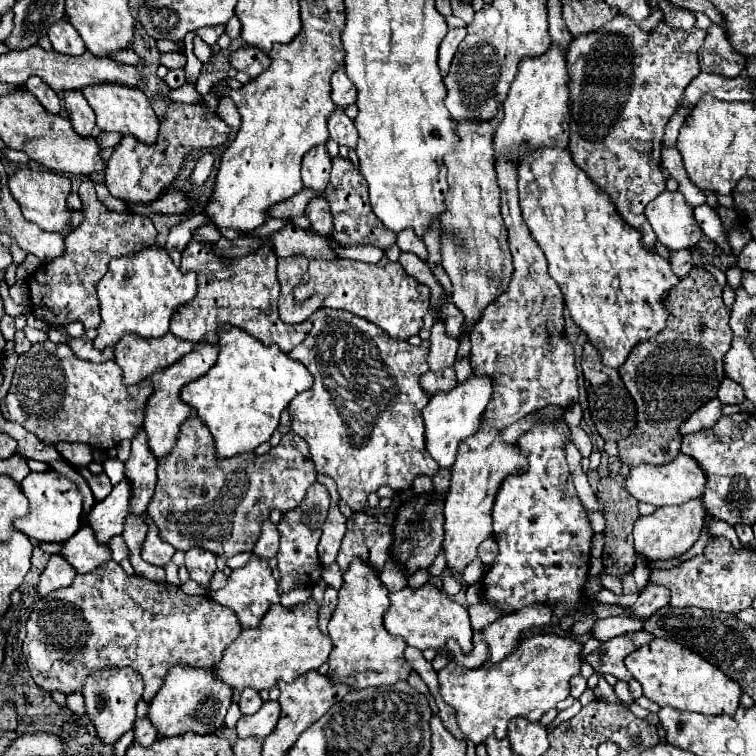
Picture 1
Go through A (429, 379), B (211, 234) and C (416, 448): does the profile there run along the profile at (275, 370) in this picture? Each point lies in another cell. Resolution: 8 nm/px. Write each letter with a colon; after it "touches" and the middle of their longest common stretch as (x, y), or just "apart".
A: apart
B: apart
C: touches (308, 371)

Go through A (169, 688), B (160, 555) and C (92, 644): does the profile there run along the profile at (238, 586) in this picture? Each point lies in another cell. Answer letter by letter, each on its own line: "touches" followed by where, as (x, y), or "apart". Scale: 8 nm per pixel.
A: apart
B: apart
C: touches (229, 608)

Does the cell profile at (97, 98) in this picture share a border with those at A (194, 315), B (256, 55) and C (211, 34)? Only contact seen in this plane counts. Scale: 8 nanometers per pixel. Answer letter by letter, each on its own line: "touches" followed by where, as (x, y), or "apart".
A: apart
B: apart
C: apart

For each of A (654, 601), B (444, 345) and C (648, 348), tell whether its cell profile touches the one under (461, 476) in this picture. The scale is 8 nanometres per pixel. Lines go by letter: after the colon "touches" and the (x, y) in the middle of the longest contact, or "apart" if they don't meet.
A: apart
B: apart
C: apart

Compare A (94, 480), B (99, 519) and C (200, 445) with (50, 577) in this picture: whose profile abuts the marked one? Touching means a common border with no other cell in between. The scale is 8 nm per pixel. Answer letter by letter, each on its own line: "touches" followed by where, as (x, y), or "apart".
A: apart
B: apart
C: apart

